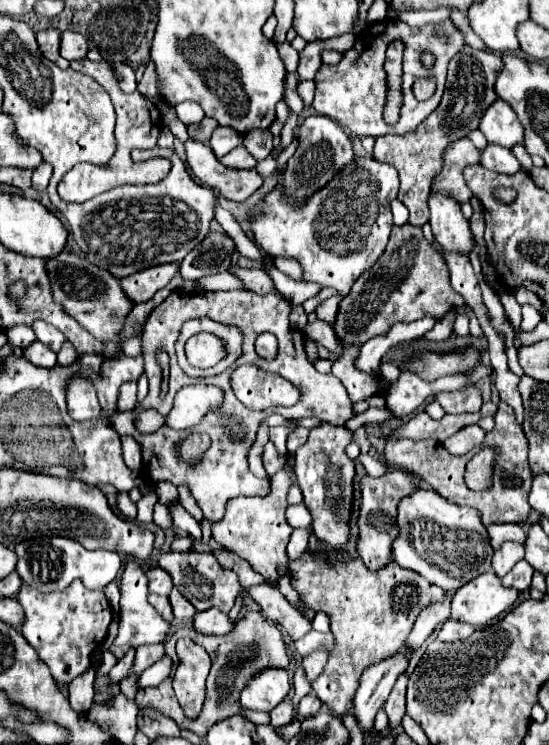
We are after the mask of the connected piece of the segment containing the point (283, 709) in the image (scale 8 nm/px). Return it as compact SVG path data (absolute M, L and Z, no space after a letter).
M284 700L284 702L280 702L280 706L276 706L276 710L270 712L270 724L274 728L286 726L286 724L292 722L292 714L294 714L292 712L292 702L290 700Z

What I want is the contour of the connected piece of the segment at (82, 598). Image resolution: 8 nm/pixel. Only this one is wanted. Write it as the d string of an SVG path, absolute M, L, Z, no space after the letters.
M80 580L72 582L72 586L62 592L48 594L22 586L18 602L24 608L24 624L20 626L20 632L36 650L40 660L48 664L56 682L68 684L90 668L92 652L102 644L112 622L112 608L104 592L86 590Z

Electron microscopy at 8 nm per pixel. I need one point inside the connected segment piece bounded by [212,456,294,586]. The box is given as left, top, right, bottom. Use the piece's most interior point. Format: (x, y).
(256, 529)

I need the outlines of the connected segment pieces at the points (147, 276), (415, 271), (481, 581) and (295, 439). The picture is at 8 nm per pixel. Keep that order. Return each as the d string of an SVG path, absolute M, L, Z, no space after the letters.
M160 264L136 272L120 280L120 286L132 304L148 302L160 288L164 288L178 272L178 264Z
M406 222L402 226L392 226L390 242L384 254L356 280L350 294L342 298L334 330L346 344L362 346L366 340L386 334L396 322L414 322L422 316L440 318L452 306L462 304L462 296L450 286L444 256L424 238L422 228Z
M486 572L464 584L452 596L450 618L468 622L472 626L482 626L506 612L516 602L516 598L518 590L502 586L496 574Z
M296 426L296 428L290 432L290 436L288 436L288 452L294 454L294 452L306 442L306 438L308 438L308 428Z

